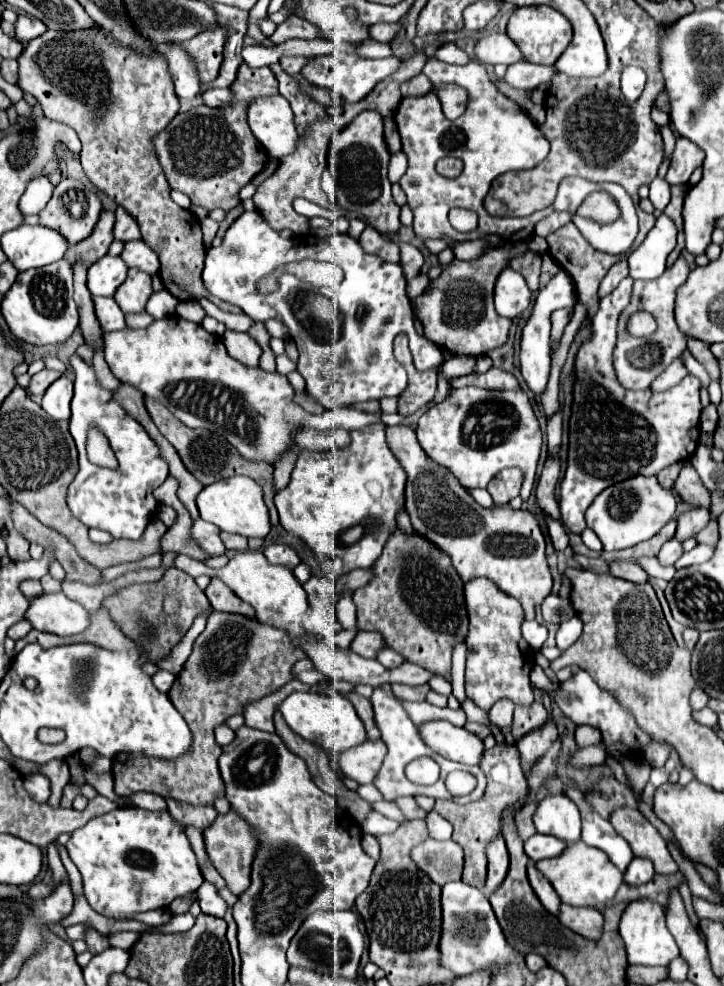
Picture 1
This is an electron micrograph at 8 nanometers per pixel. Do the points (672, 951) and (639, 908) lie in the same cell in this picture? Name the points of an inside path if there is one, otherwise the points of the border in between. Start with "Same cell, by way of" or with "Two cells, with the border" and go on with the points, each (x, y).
Same cell, by way of (672, 948), (657, 938), (651, 922)

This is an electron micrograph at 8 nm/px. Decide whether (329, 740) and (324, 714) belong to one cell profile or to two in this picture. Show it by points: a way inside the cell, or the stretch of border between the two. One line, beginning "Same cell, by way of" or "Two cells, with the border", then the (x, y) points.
Same cell, by way of (325, 727)

